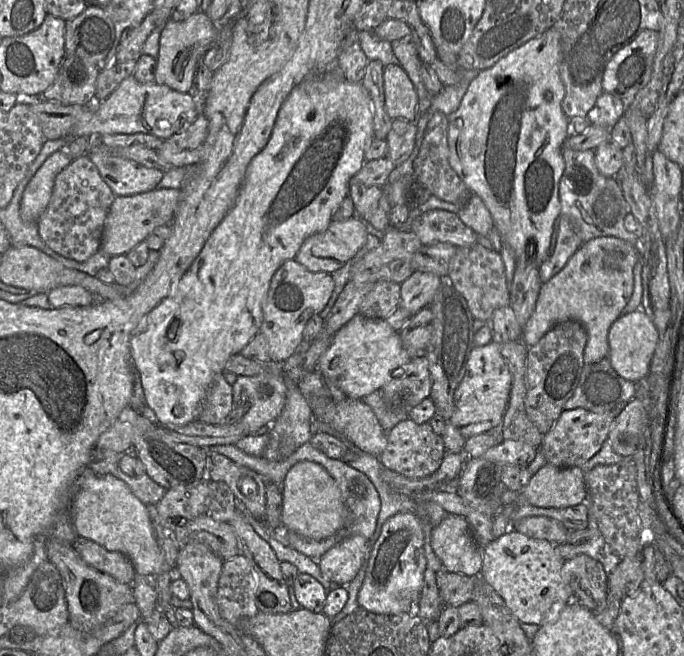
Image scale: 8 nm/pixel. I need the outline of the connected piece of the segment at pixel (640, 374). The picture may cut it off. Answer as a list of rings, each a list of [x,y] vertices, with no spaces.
[[[633,311],[620,316],[608,333],[609,359],[613,369],[624,379],[639,382],[650,371],[650,364],[658,343],[658,331],[644,311]]]

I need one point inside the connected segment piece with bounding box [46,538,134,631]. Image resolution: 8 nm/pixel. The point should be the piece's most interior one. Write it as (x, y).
(93, 598)

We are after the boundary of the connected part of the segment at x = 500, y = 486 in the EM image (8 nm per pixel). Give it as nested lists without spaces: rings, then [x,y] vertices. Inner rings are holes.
[[[504,440],[489,448],[477,458],[469,458],[458,478],[457,494],[468,504],[468,514],[465,516],[476,543],[483,549],[493,540],[493,521],[495,516],[504,508],[502,495],[509,490],[501,480],[502,469],[507,465],[517,465],[527,469],[534,460],[539,447],[534,447],[520,440]]]

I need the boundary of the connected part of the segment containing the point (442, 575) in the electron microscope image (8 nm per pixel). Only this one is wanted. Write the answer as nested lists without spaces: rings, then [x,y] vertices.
[[[440,570],[436,582],[444,606],[459,607],[473,599],[474,577]]]

